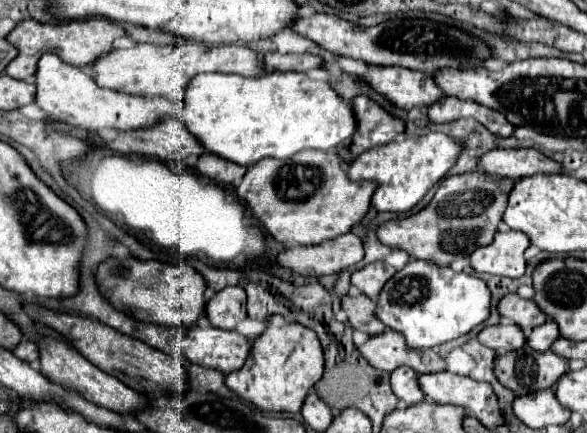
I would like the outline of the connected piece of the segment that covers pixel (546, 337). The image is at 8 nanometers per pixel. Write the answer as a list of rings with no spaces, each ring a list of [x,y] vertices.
[[[548,320],[546,324],[532,330],[532,334],[528,336],[528,346],[532,346],[538,352],[546,352],[546,350],[550,350],[550,346],[556,338],[560,338],[560,330],[558,330],[556,322]]]

